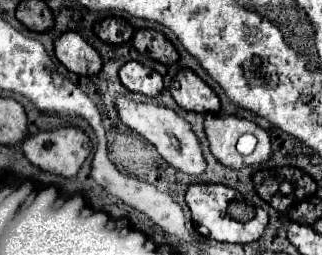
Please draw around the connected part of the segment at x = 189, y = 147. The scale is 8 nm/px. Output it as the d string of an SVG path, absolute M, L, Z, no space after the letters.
M117 96L115 102L117 102L117 110L119 110L121 120L125 120L127 126L133 128L137 134L147 138L157 148L157 152L163 156L163 160L169 166L173 166L179 172L191 174L191 176L199 176L199 174L205 172L207 164L205 164L203 152L201 152L201 144L199 144L195 132L171 108L155 106L155 104L149 104L149 106L147 104L139 104L139 102L133 102L133 100L125 98L125 96Z

